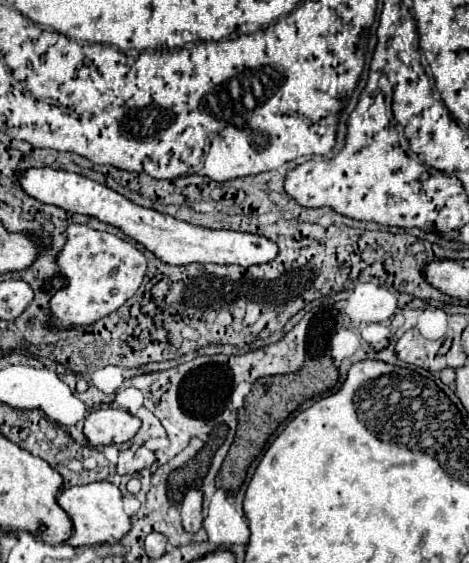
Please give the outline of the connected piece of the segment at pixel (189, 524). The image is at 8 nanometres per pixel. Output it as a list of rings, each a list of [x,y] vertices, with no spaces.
[[[191,489],[183,503],[181,503],[181,519],[183,519],[183,527],[189,533],[197,533],[201,529],[203,523],[203,515],[201,515],[201,503],[203,503],[203,493],[199,489]]]

